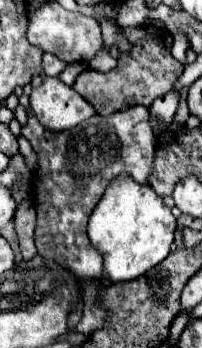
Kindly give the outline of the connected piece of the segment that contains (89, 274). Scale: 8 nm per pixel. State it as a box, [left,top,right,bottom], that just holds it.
[21,105,157,283]

